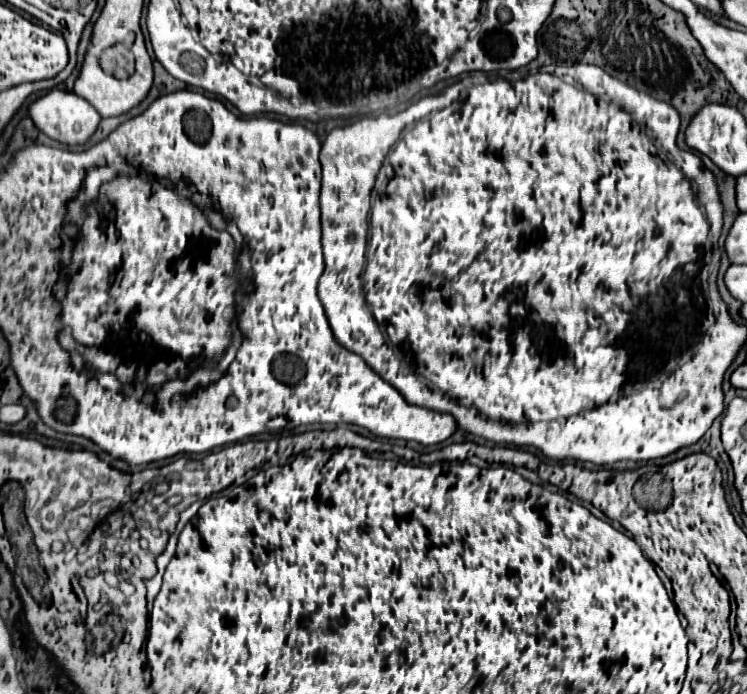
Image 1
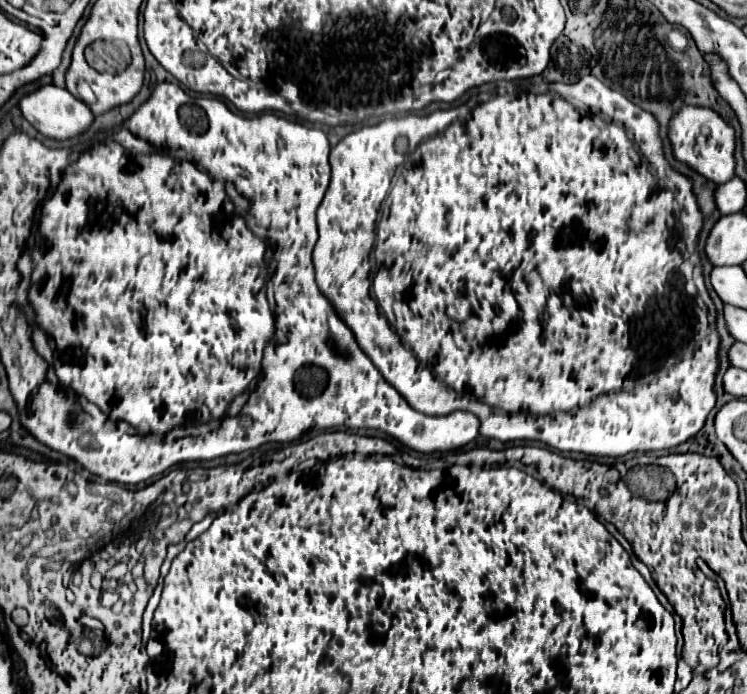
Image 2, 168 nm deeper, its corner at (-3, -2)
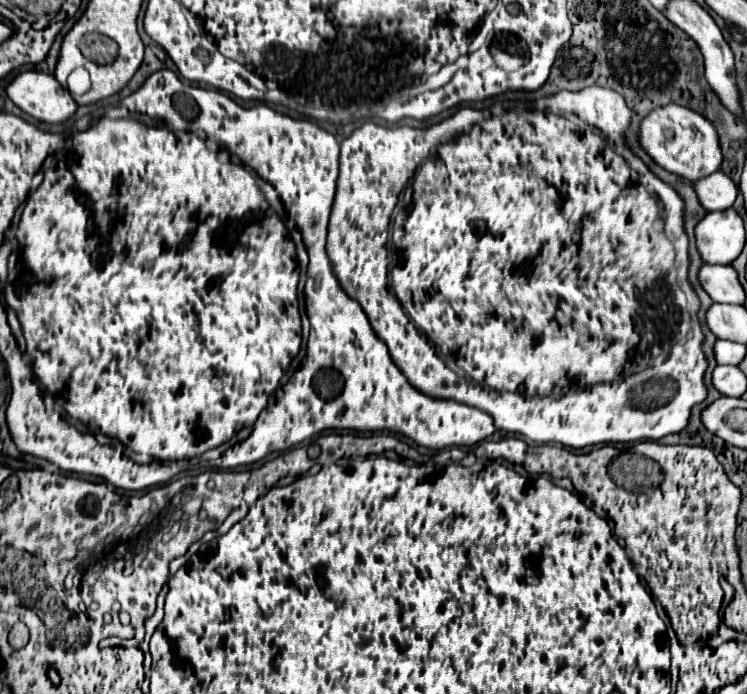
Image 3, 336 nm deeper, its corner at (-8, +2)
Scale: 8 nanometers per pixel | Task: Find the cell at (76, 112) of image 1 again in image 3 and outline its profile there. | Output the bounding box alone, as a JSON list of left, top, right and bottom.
[6,72,78,124]

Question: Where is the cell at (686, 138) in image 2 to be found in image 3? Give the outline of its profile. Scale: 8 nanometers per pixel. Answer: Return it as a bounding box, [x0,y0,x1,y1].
[640,104,724,180]

